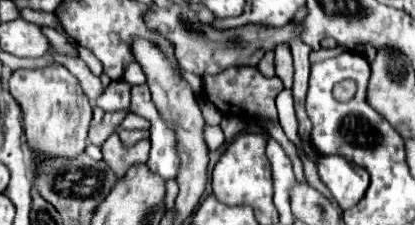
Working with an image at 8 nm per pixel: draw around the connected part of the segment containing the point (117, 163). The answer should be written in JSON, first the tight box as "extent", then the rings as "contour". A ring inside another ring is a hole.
{"extent":[102,134,150,178],"contour":[[[118,134],[110,136],[104,144],[102,144],[102,154],[106,164],[116,172],[118,178],[122,178],[126,174],[126,170],[136,164],[136,162],[146,162],[148,160],[148,152],[150,152],[150,140],[144,138],[140,140],[134,148],[124,148],[120,144]]]}

